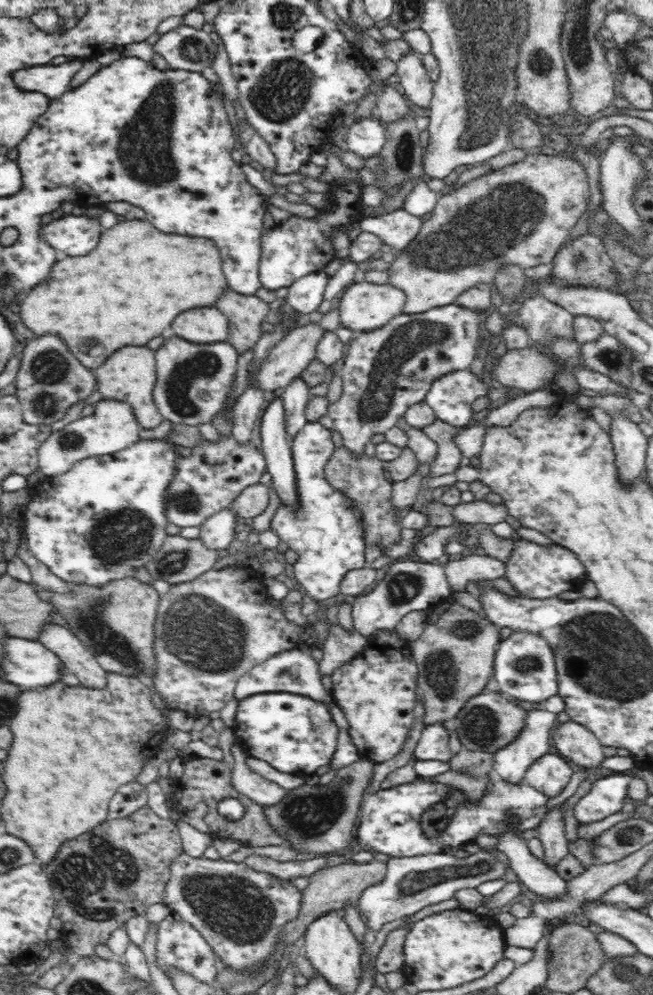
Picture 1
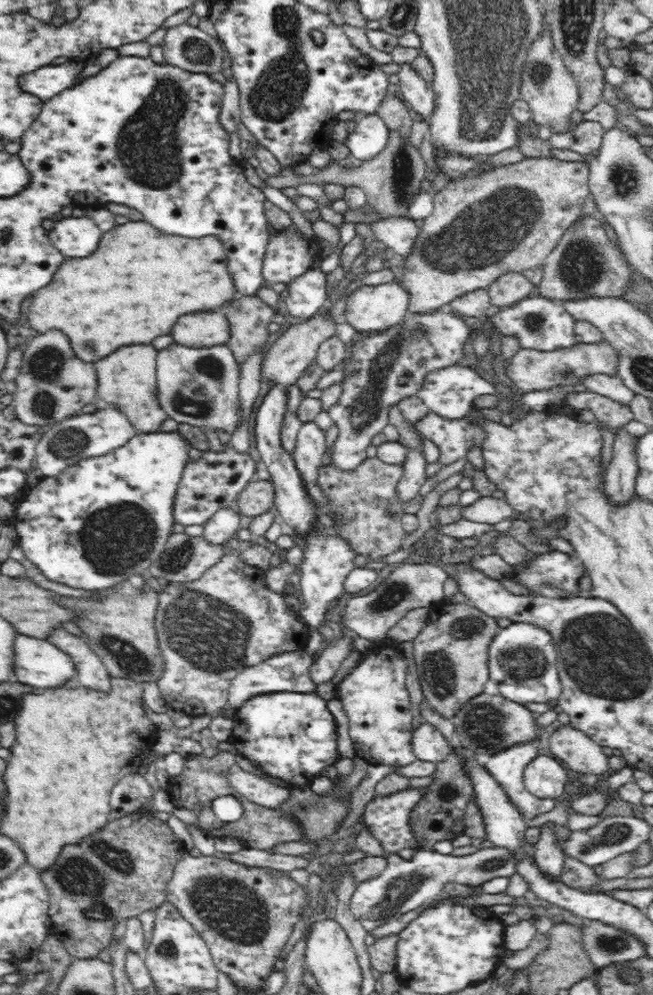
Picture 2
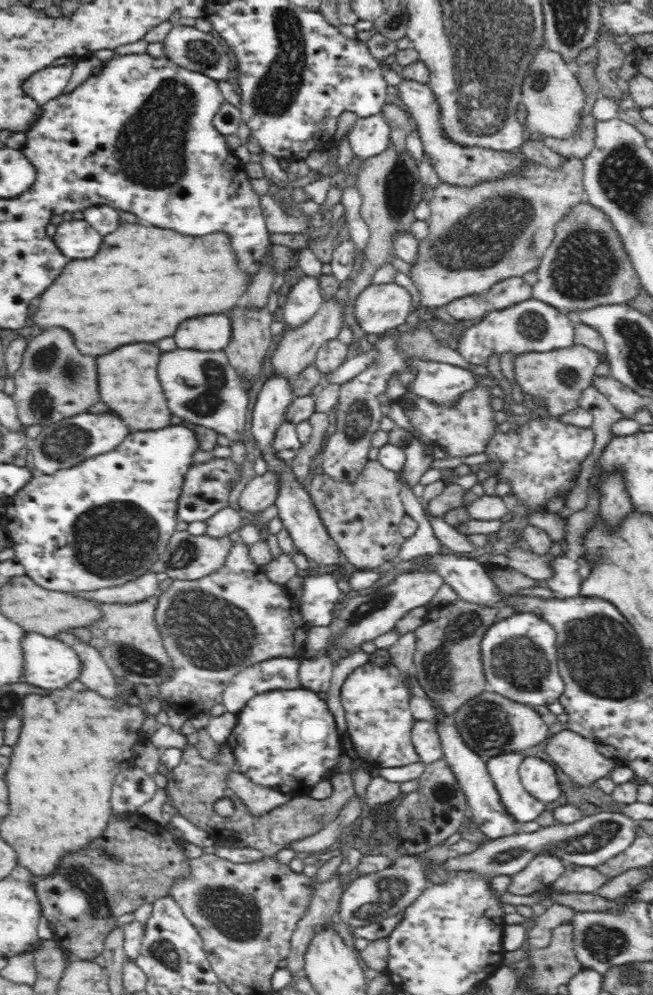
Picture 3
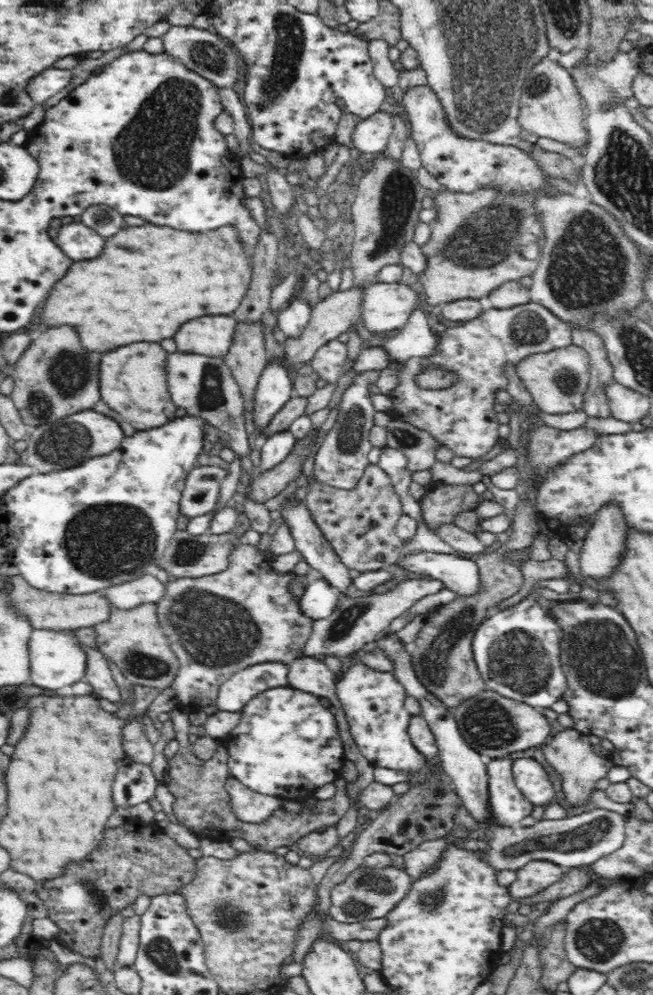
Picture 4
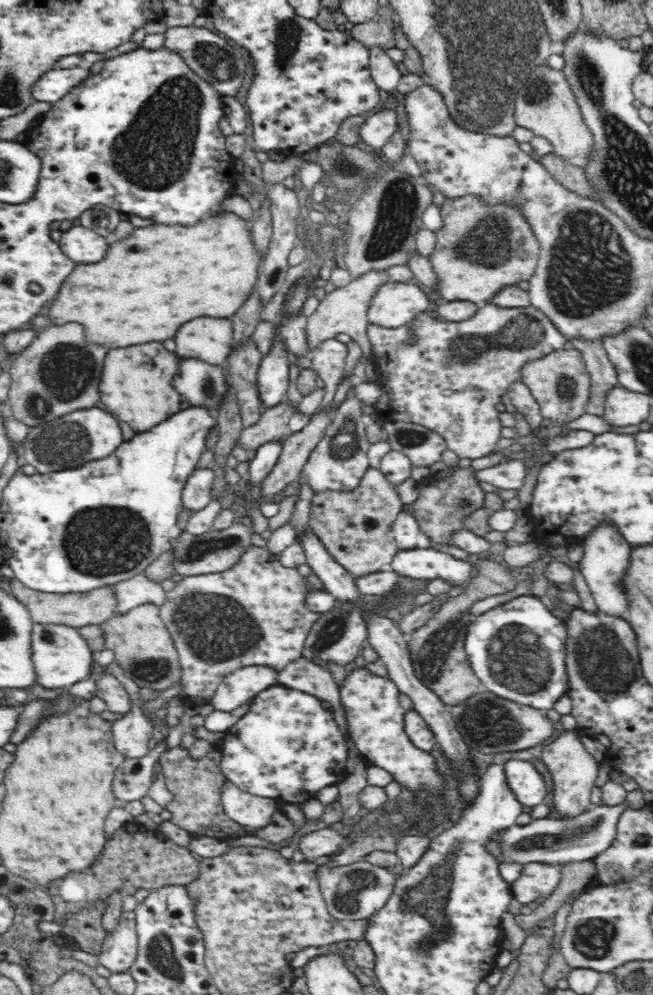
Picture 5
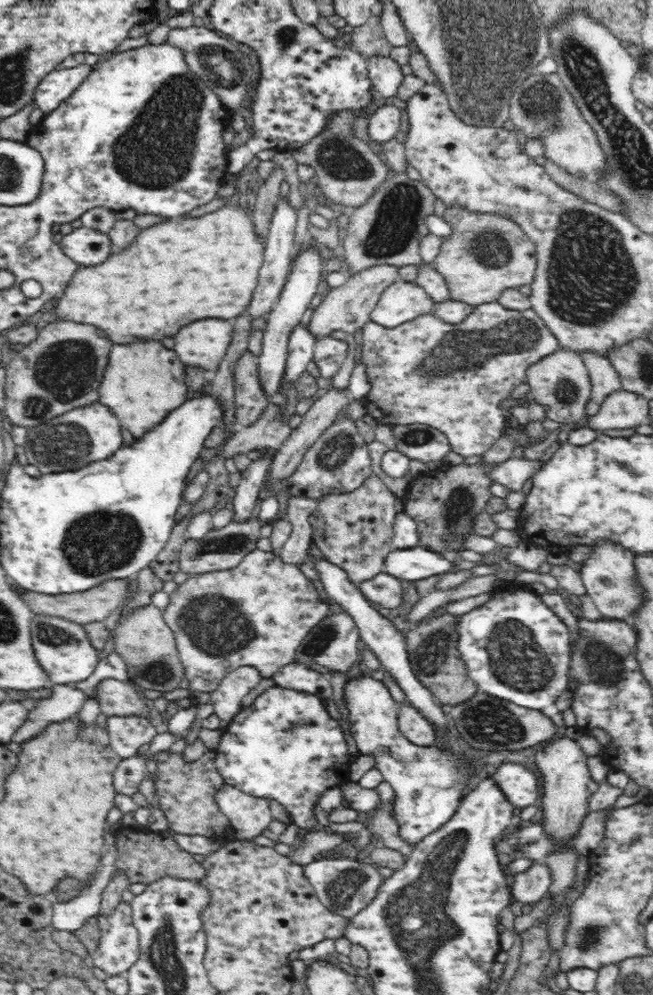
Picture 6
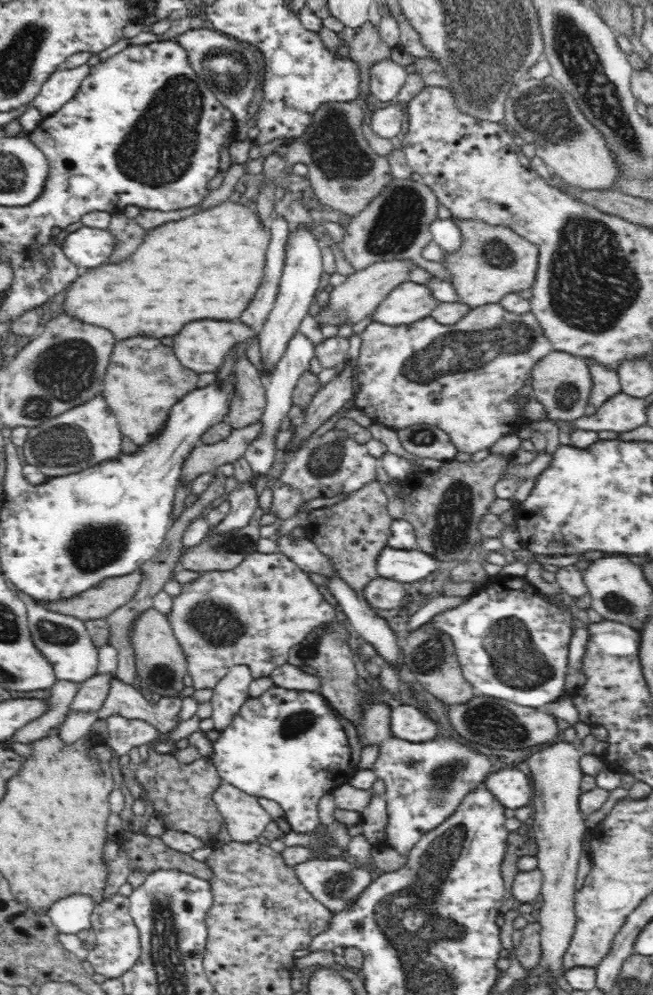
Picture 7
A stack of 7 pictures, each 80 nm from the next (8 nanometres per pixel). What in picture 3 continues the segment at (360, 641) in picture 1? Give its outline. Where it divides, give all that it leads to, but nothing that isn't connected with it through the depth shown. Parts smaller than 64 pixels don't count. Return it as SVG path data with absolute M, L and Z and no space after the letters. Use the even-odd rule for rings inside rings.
M327 654L320 658L312 656L307 662L301 662L298 676L303 689L327 693L332 682L333 668L334 662Z

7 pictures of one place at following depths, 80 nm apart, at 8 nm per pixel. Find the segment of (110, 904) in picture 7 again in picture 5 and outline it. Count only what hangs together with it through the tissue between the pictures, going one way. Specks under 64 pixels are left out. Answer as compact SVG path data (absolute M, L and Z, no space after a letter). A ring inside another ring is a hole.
M122 912L118 926L106 933L102 943L98 964L108 968L111 973L128 971L137 959L139 947L134 912Z

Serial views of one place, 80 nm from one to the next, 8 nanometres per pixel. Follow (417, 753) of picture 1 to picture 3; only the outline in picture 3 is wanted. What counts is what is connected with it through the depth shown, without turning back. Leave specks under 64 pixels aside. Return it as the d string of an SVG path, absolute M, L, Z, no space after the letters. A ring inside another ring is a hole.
M414 720L410 734L415 751L419 754L422 763L436 762L443 758L440 737L432 723Z

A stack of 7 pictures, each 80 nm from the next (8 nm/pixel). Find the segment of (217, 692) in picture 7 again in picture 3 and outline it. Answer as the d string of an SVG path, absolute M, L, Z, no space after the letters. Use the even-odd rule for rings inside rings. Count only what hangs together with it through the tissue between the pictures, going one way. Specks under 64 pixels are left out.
M278 658L238 672L224 688L222 704L228 712L237 713L256 694L263 694L268 690L303 689L298 676L301 662L307 662L307 658Z

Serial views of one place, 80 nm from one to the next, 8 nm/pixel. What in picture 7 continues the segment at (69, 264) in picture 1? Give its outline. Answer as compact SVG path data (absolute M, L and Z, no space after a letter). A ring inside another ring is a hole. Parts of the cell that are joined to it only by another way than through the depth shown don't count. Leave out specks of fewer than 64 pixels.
M230 201L177 220L146 232L142 244L126 260L104 264L102 268L94 268L94 272L86 272L77 278L69 285L62 312L78 316L78 320L86 320L86 324L110 330L116 340L132 336L174 336L192 320L240 318L262 284L264 256L271 239L268 228L248 207Z

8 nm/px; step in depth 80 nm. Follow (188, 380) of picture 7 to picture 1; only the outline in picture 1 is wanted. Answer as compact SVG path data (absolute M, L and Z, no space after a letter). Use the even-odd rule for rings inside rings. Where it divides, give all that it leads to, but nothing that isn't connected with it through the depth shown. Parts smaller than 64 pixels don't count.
M126 346L118 352L114 352L95 373L97 388L106 400L114 399L124 402L130 406L131 414L138 426L145 428L156 428L163 420L161 412L153 401L154 384L156 384L156 362L154 352L146 346Z

